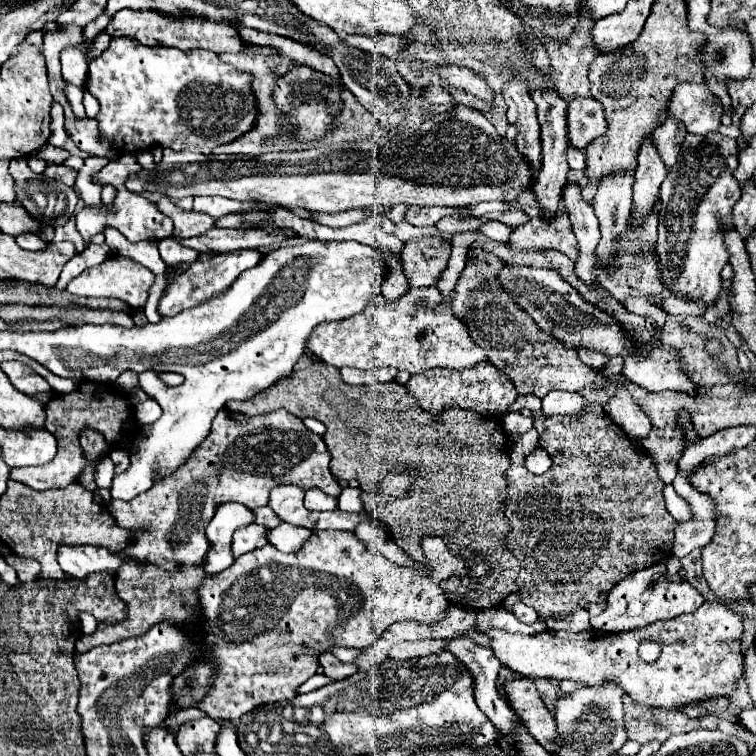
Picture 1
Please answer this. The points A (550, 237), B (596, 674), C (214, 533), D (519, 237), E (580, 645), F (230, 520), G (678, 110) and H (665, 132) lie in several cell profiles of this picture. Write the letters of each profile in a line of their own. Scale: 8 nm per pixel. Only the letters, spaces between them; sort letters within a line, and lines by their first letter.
A D
B E
C F
G
H

